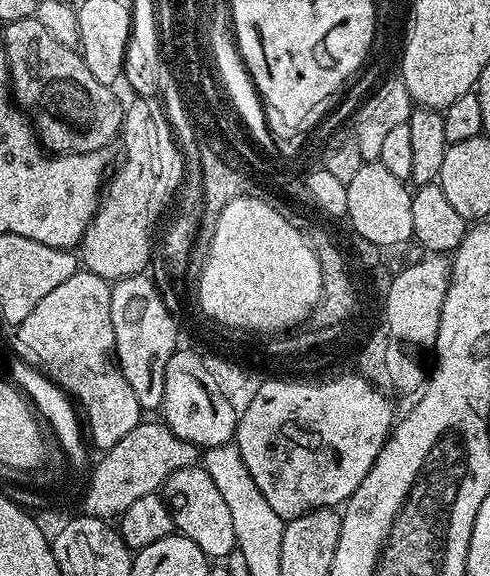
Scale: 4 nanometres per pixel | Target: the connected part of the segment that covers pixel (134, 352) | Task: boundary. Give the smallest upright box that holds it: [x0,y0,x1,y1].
[111,274,179,411]

